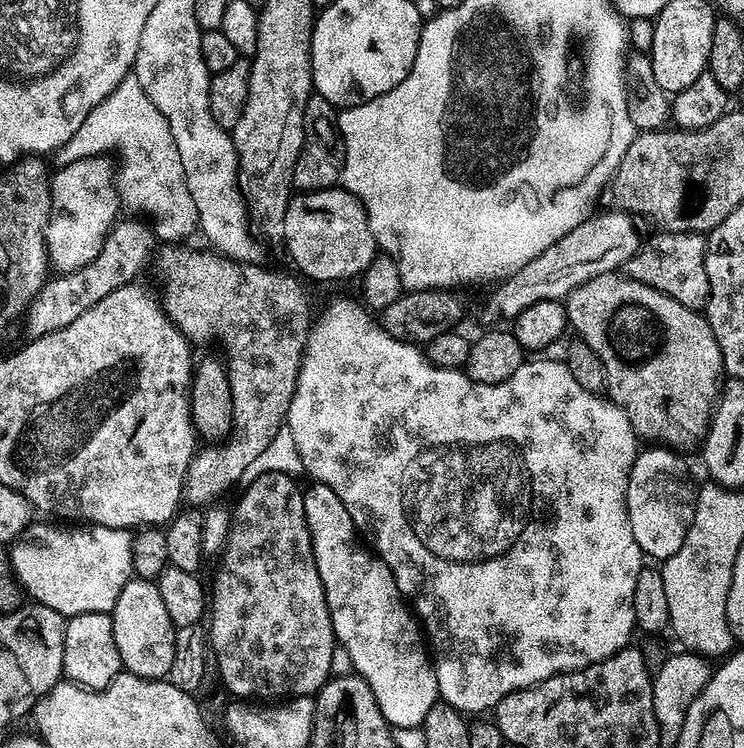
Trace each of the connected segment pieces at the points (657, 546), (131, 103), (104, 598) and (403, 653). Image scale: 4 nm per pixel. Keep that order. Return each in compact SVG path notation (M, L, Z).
M648 446L648 449L637 451L636 461L630 470L628 479L628 517L630 530L634 530L634 542L638 542L640 551L645 557L652 556L657 562L663 562L677 554L683 540L690 530L690 522L694 518L694 488L688 485L688 472L680 461L681 453L667 446Z
M135 74L125 76L124 81L101 104L94 106L94 110L90 110L90 114L86 114L86 122L82 122L82 126L78 126L78 134L74 134L74 138L70 138L70 142L66 142L61 148L56 149L54 159L57 160L55 162L57 165L63 166L78 158L103 156L112 150L108 148L117 148L120 151L116 188L120 192L120 203L125 209L133 208L136 211L133 213L146 212L150 216L155 216L154 231L161 241L162 239L184 240L192 231L195 233L199 229L200 215L194 206L194 198L190 198L190 190L184 181L182 162L178 158L178 150L172 141L170 126L166 122L166 118L162 118L158 106L154 106L154 102L150 102L150 98L146 98Z
M56 522L48 523L52 524L29 523L28 527L11 541L11 574L16 583L35 603L50 606L50 610L58 610L66 618L87 612L111 613L118 600L118 594L134 576L132 532L127 528L111 528L87 522L80 522L75 526L61 526Z
M312 482L309 485L304 488L306 526L310 530L314 562L318 566L318 578L322 578L322 590L326 594L326 602L332 615L332 629L337 641L350 654L355 675L361 676L370 686L386 722L392 725L393 729L419 728L423 725L426 714L430 714L430 706L438 703L440 694L436 685L436 670L430 659L421 625L413 609L401 596L392 569L386 567L383 560L358 539L354 522L346 506L342 506L338 494L334 494L334 490L330 490L330 486L325 484Z

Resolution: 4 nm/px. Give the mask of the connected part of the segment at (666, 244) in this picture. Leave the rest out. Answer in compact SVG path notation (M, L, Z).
M657 231L641 243L635 254L625 262L623 271L629 280L637 280L678 302L687 308L704 310L708 307L710 282L706 278L705 237L699 232Z

